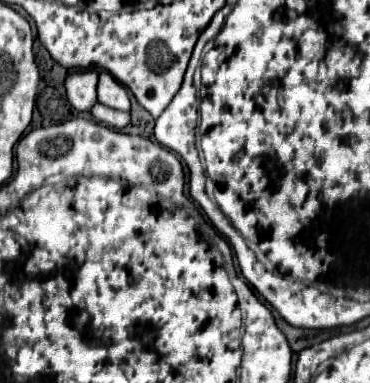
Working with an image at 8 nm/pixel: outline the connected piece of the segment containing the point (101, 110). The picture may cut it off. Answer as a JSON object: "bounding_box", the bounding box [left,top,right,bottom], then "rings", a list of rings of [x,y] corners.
{"bounding_box":[91,104,129,128],"rings":[[[95,104],[93,110],[91,110],[91,116],[95,122],[99,124],[105,124],[109,128],[125,128],[129,124],[129,114],[127,112],[117,112],[117,110],[111,110],[103,104]]]}

